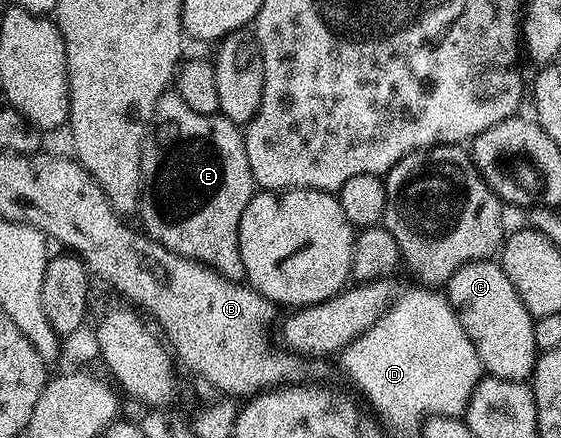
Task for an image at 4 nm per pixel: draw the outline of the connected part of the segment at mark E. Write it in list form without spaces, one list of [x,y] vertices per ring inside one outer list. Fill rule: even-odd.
[[[174,91],[163,93],[156,104],[140,156],[138,218],[143,232],[171,253],[202,263],[231,281],[243,282],[245,276],[238,247],[238,223],[242,223],[242,211],[246,211],[246,203],[250,203],[253,192],[250,159],[246,159],[246,143],[241,126],[220,113],[202,115],[186,107],[186,103],[182,103]]]

